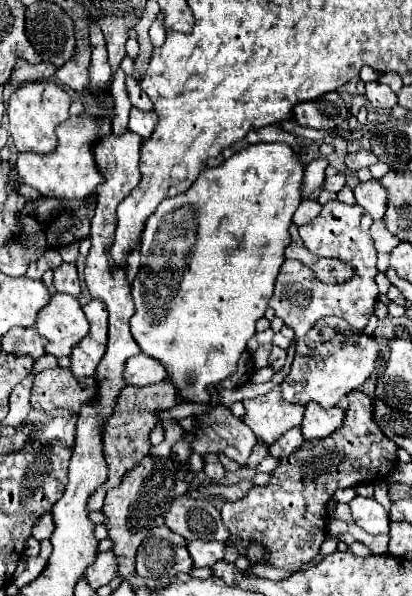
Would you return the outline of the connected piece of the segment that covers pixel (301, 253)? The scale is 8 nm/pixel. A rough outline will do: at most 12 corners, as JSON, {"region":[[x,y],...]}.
{"region":[[292,226],[292,244],[286,258],[296,258],[306,264],[310,252],[302,246],[298,230]]}

